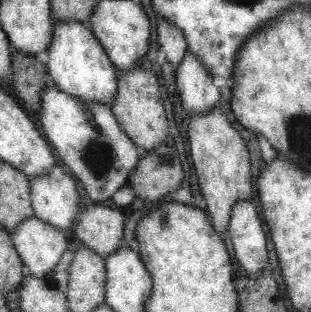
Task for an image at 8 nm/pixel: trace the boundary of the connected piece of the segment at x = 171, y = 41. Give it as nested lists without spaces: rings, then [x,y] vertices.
[[[162,17],[158,20],[156,31],[160,59],[177,66],[187,51],[182,31],[176,29],[172,23],[166,23]]]

